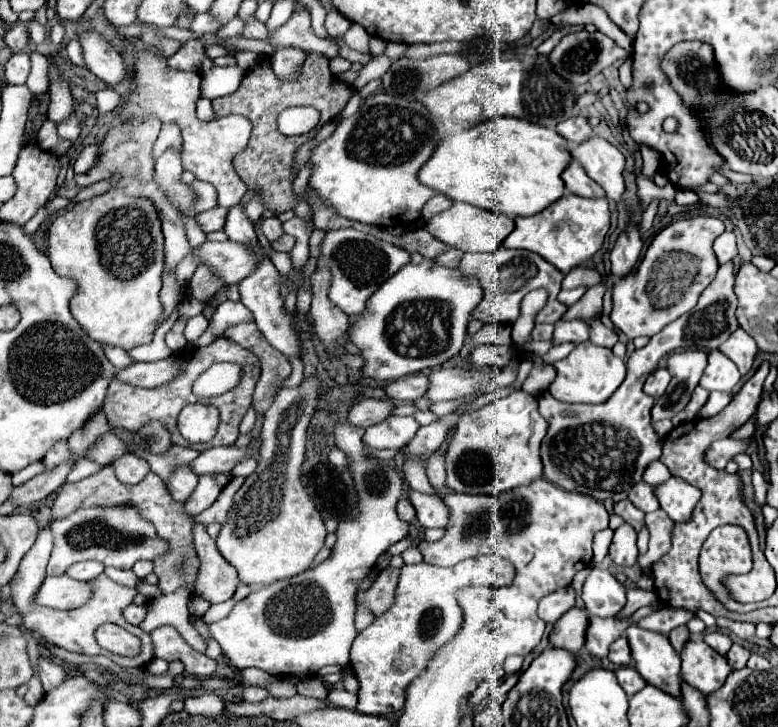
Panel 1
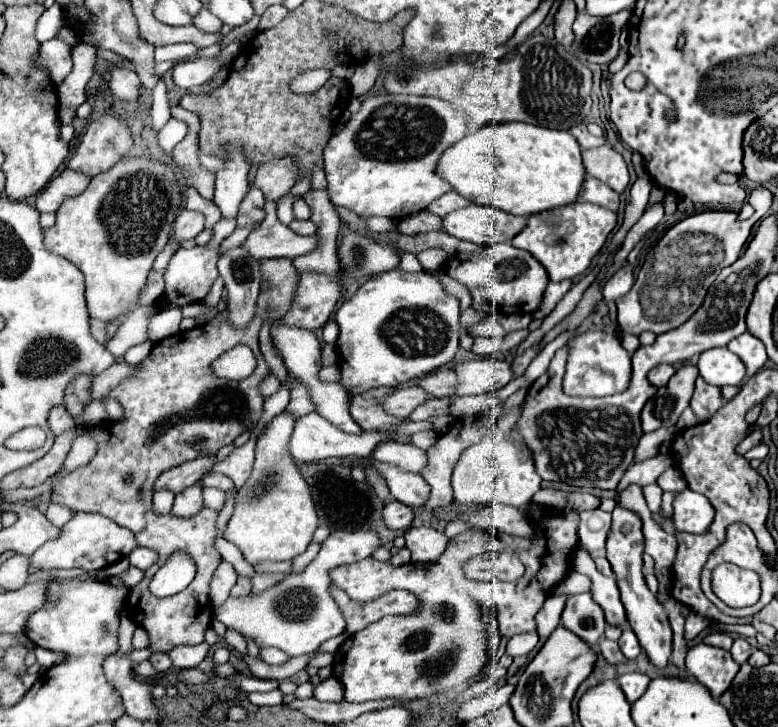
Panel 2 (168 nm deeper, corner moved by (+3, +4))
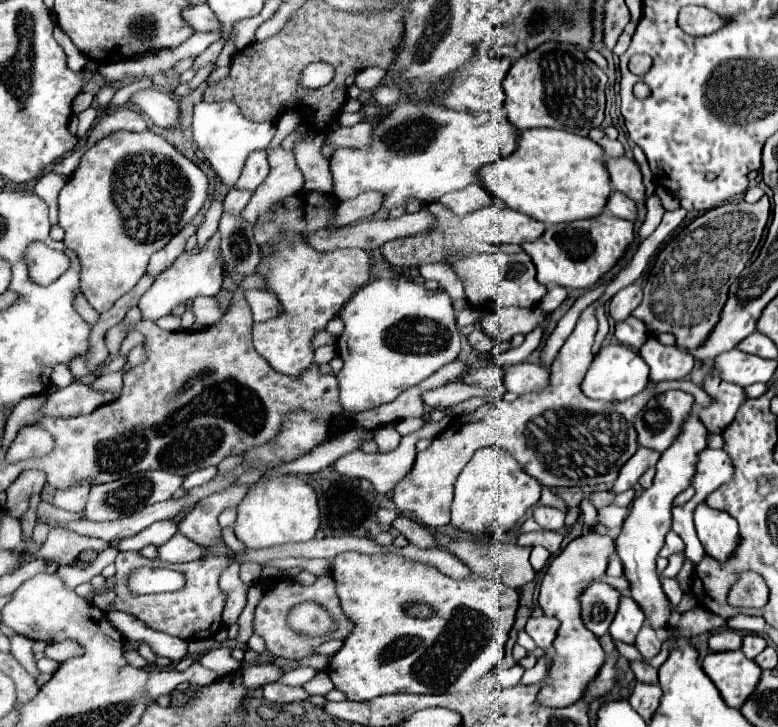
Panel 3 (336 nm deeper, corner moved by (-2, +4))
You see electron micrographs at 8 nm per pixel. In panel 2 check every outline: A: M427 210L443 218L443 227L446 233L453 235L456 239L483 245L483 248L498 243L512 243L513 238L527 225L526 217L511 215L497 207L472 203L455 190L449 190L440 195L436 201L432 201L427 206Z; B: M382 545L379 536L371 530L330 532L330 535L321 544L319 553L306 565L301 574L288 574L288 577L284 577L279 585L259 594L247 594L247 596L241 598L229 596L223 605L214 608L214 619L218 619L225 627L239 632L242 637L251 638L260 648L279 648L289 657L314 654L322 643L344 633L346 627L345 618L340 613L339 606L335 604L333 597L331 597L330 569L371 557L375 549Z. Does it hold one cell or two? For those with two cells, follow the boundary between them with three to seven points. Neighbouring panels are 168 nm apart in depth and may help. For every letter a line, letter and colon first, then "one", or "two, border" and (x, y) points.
A: two, border (471, 202), (462, 208), (449, 212), (443, 218)
B: one

